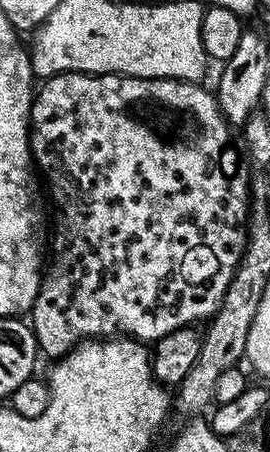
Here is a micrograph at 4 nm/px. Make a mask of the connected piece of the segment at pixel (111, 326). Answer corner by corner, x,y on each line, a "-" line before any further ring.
67,73
67,74
56,74
56,76
55,76
55,77
54,77
54,78
47,78
47,79
44,79
44,81
42,81
42,82
41,82
41,83
40,83
40,86
39,86
39,89
38,89
38,90
37,90
37,91
36,91
36,94
35,94
35,97
34,97
34,100
33,100
33,111
32,111
32,112
31,112
31,113
29,113
29,128
30,128
30,132
29,132
29,149
30,149
30,150
32,150
32,151
33,151
33,160
34,160
34,163
35,163
35,166
36,166
36,169
37,169
37,170
38,170
38,171
39,171
39,174
40,174
40,177
41,177
41,178
42,178
42,179
43,179
43,182
44,182
44,178
43,178
43,177
45,177
45,182
46,182
46,184
47,184
47,185
49,185
49,194
50,194
50,196
51,196
51,197
53,197
53,206
54,206
54,208
55,208
55,209
57,209
57,215
55,215
55,216
54,216
54,218
53,218
53,215
52,215
52,218
51,218
51,222
52,222
52,226
51,226
51,250
54,250
54,254
53,254
53,259
51,259
51,260
50,260
50,262
49,262
49,259
48,259
48,262
47,262
47,269
46,269
46,270
45,270
45,271
44,271
44,274
43,274
43,277
42,277
42,279
41,279
41,287
40,287
40,288
39,288
39,292
38,292
38,293
37,293
37,295
36,295
36,296
35,296
35,300
34,300
34,301
33,301
33,308
32,308
32,311
31,311
31,325
32,325
32,328
33,328
33,334
34,334
34,336
35,336
35,337
37,337
37,345
38,345
38,347
39,347
39,350
40,350
40,353
41,353
41,354
42,354
42,355
44,355
44,357
45,357
45,354
46,354
46,356
47,356
47,357
49,357
49,360
56,360
56,359
58,359
58,358
64,358
64,357
65,357
65,355
66,355
66,354
68,354
68,353
69,353
69,351
70,351
70,350
72,350
72,349
73,349
73,347
74,347
74,346
76,346
76,345
77,345
77,343
78,343
78,342
84,342
84,341
86,341
86,340
104,340
104,339
106,339
106,338
116,338
116,337
118,337
118,336
124,336
124,337
127,337
127,338
132,338
132,339
134,339
134,340
136,340
136,341
138,341
138,342
140,342
140,343
142,343
142,344
155,344
155,343
157,343
157,341
159,341
159,340
160,340
160,338
162,338
162,337
163,337
163,336
167,336
167,335
168,335
168,334
170,334
170,333
171,333
171,332
175,332
175,331
176,331
176,330
183,330
183,329
186,329
186,328
193,328
193,327
196,327
196,326
197,326
197,325
198,325
198,324
197,324
197,323
196,323
196,322
201,322
201,321
202,321
202,322
201,322
201,323
204,323
204,322
205,322
205,321
206,321
206,320
208,320
208,319
210,319
210,318
212,318
212,317
213,317
213,314
214,314
214,313
216,313
216,311
217,311
217,310
218,310
218,308
219,308
219,307
221,307
221,301
222,301
222,300
223,300
223,296
224,296
224,295
225,295
225,293
226,293
226,292
227,292
227,286
228,286
228,285
229,285
229,284
231,284
231,280
232,280
232,279
233,279
233,273
235,273
235,271
236,271
236,270
237,270
237,265
238,265
238,264
239,264
239,262
240,262
240,260
241,260
241,257
242,257
242,256
243,256
243,252
244,252
244,251
245,251
245,235
246,235
246,233
247,233
247,227
248,227
248,224
249,224
249,167
250,167
250,164
249,164
249,160
248,160
248,157
246,157
246,155
245,155
245,154
244,154
244,153
243,153
243,150
242,150
242,147
241,147
241,146
240,146
240,145
238,145
238,146
239,146
239,147
237,147
237,146
236,146
236,144
235,144
235,143
233,143
233,134
232,134
232,132
233,132
233,133
234,133
234,131
233,131
233,130
232,130
232,129
231,129
231,126
230,126
230,123
228,123
228,122
226,122
226,121
225,121
225,117
223,117
223,116
222,116
222,114
221,114
221,109
219,109
219,108
218,108
218,106
217,106
217,99
216,99
216,97
214,97
214,95
213,95
213,94
212,94
212,93
210,93
210,91
209,91
209,94
208,94
208,92
207,92
207,91
205,91
205,90
204,90
204,88
203,88
203,87
204,87
204,85
201,85
201,84
198,84
198,83
196,83
196,82
176,82
176,81
175,81
175,80
174,80
174,78
127,78
127,77
125,77
125,75
124,75
124,74
70,74
70,73

